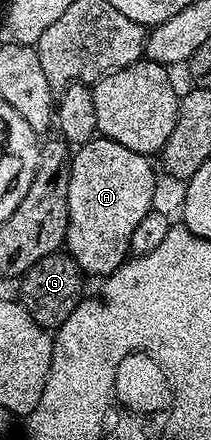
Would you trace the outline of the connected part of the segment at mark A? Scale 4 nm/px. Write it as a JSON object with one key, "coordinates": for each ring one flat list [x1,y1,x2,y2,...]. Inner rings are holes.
{"coordinates":[[93,138,79,145,71,153,72,169,70,170,70,190,68,191,68,234,66,251,78,262,80,271,89,277,103,278,118,270,130,256,130,238,134,234,138,222,153,211,155,182,157,169,152,169,152,160,141,152,126,150,113,140]]}

